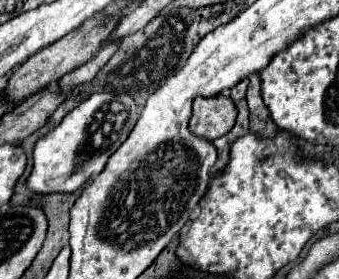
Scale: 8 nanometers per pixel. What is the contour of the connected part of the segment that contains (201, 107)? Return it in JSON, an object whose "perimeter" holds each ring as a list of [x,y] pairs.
{"perimeter":[[[227,93],[215,97],[197,97],[193,103],[193,117],[189,129],[195,135],[207,137],[209,141],[225,135],[237,119],[237,109]]]}

